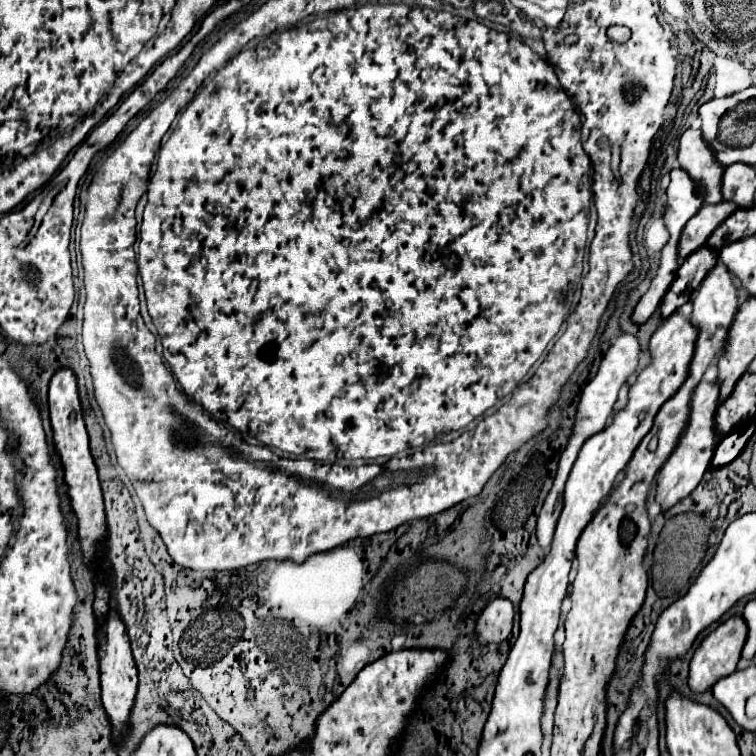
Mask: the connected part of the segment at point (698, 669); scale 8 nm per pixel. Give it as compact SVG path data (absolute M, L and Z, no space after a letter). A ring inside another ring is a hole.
M741 615L729 617L725 623L715 627L695 649L693 659L691 659L691 671L689 671L689 687L693 693L703 693L709 691L717 679L733 673L737 669L737 661L741 657L741 649L747 639L747 623Z

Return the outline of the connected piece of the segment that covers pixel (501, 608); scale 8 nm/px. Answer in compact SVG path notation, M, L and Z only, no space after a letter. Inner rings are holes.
M507 599L491 601L477 619L477 637L481 645L503 643L511 635L513 605Z

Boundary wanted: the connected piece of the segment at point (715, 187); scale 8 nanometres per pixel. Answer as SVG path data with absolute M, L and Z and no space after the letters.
M687 129L681 137L679 163L693 179L699 179L705 189L705 203L719 203L723 167L717 163L711 145L703 139L701 129Z

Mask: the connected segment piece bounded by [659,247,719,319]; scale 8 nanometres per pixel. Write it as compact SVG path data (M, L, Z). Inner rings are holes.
M701 247L683 261L675 281L671 283L669 291L665 293L665 297L659 305L663 311L663 319L673 315L683 303L689 301L691 293L701 285L701 281L707 277L707 273L715 267L717 259L719 259L717 251L713 251L709 247Z

